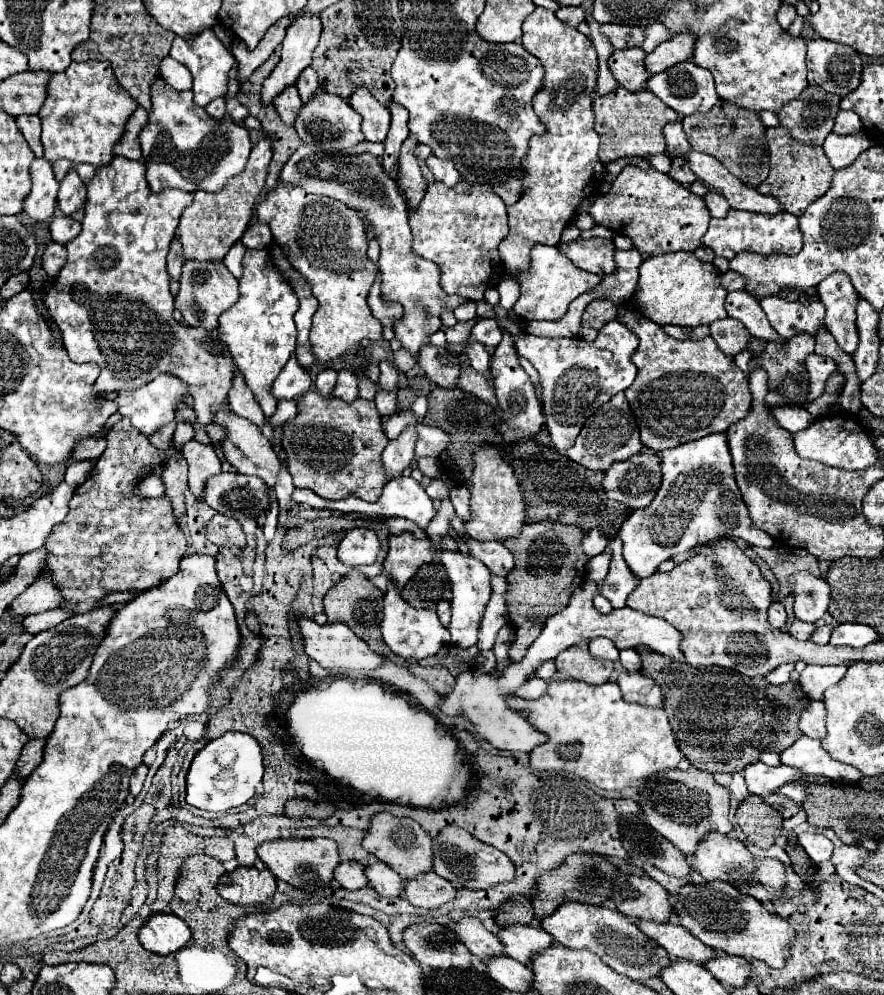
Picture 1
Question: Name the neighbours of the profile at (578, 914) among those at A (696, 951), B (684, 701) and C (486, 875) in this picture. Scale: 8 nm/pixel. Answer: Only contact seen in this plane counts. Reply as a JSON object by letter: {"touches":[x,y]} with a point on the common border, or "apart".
{"A":{"touches":[650,938]},"B":"apart","C":"apart"}

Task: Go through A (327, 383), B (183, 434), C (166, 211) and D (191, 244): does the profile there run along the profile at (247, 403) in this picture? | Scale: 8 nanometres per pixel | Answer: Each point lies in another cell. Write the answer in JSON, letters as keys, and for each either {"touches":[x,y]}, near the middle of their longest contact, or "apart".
{"A":"apart","B":"apart","C":{"touches":[227,391]},"D":"apart"}

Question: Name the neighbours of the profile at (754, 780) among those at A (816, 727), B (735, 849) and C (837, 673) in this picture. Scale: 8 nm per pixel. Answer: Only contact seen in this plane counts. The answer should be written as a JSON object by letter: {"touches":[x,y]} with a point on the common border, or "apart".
{"A":"apart","B":"apart","C":"apart"}

